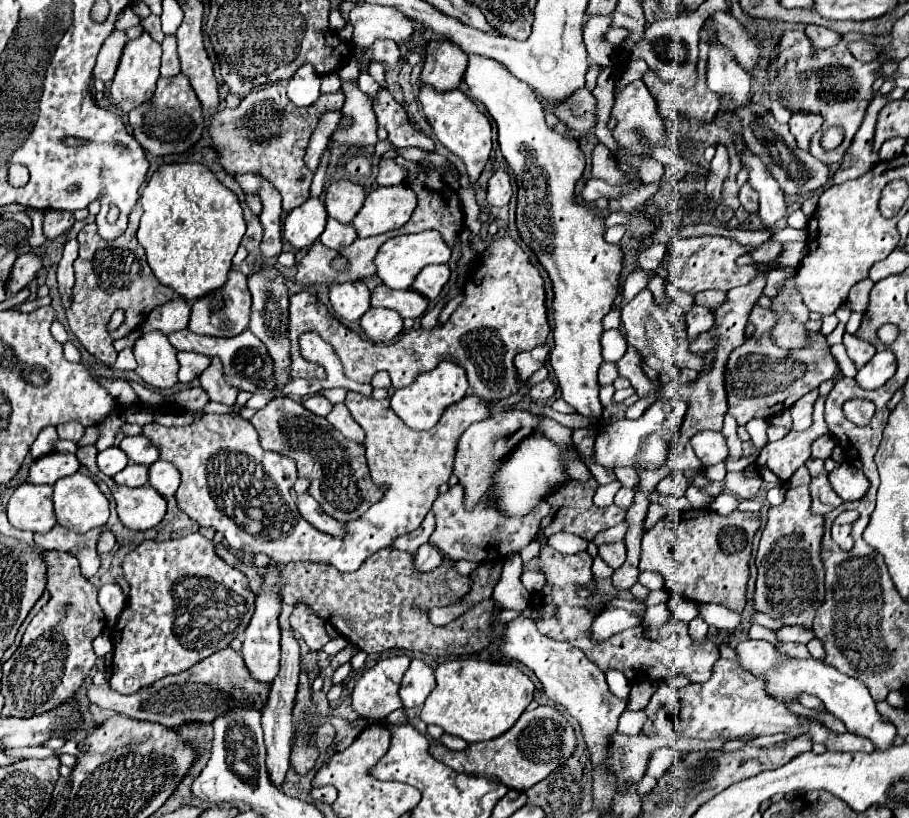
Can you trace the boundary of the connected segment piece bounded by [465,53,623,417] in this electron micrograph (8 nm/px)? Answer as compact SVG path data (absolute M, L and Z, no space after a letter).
M469 53L469 63L465 69L465 83L469 87L469 97L477 103L483 103L489 115L495 119L499 129L499 149L513 169L515 181L517 181L517 229L521 239L535 251L541 265L547 269L551 283L553 283L553 337L555 347L549 355L549 363L553 367L553 373L557 377L561 399L567 401L577 413L585 417L601 417L601 403L599 403L599 383L597 383L597 371L601 365L601 333L603 325L601 319L611 311L613 299L619 291L619 273L623 269L623 251L619 245L611 245L603 239L605 227L601 225L601 219L597 209L577 203L573 191L577 181L581 179L581 173L585 169L585 157L581 153L581 147L577 141L565 141L563 135L559 135L555 129L545 127L545 109L543 101L537 97L529 85L525 85L521 79L513 77L505 65L499 61Z

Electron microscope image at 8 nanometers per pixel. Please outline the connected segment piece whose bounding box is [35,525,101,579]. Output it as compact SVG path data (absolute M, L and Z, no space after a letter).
M55 525L49 533L45 535L35 535L35 545L41 549L55 549L55 551L65 551L71 553L79 559L79 567L83 577L91 579L97 569L99 569L99 559L97 559L97 539L99 539L101 529L91 529L89 533L73 533L61 525Z

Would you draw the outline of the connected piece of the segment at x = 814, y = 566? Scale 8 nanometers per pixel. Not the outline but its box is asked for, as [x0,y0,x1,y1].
[753,487,825,629]

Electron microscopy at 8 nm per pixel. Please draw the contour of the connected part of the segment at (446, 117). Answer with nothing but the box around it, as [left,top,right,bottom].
[419,85,491,182]

